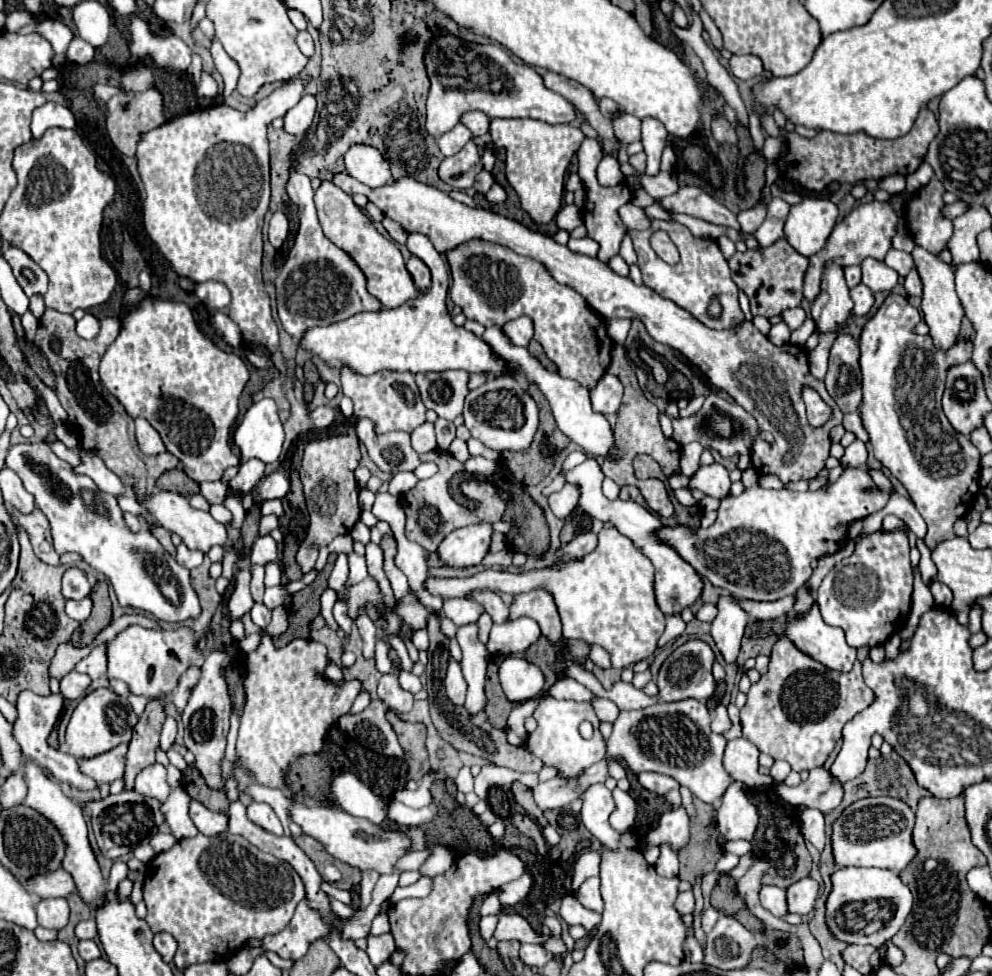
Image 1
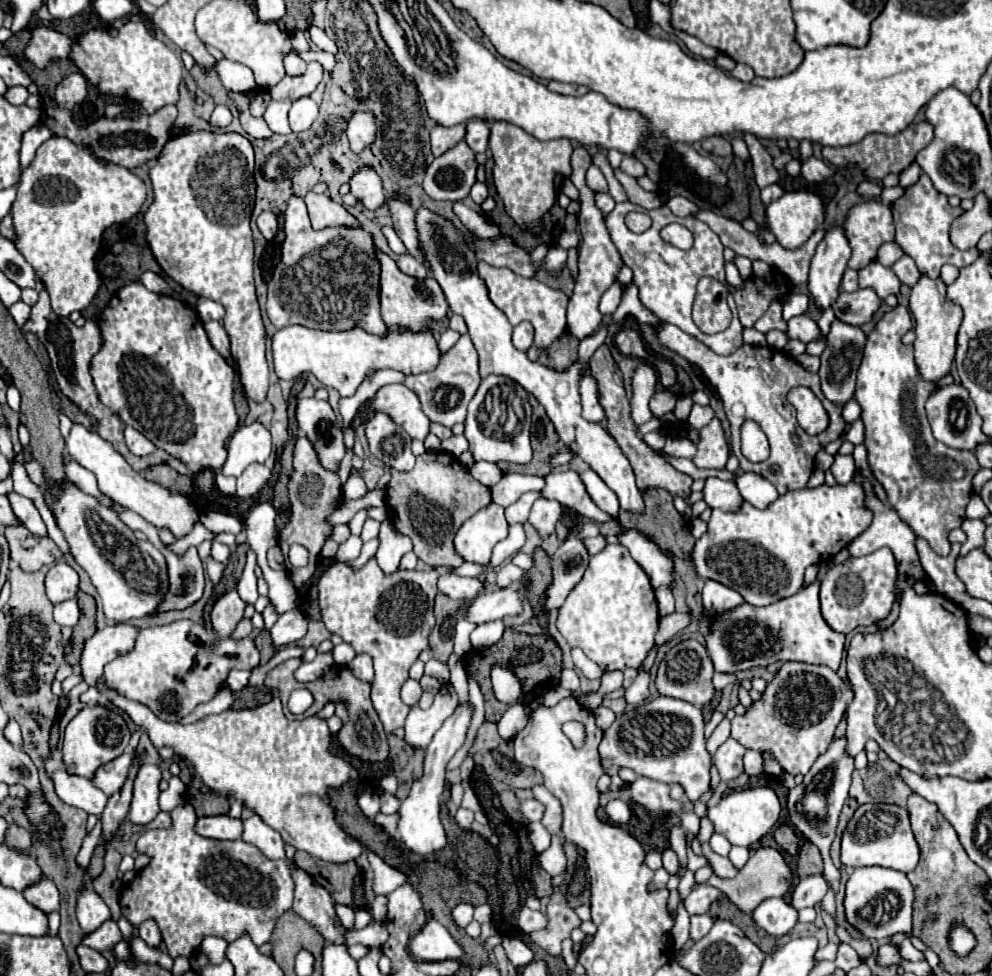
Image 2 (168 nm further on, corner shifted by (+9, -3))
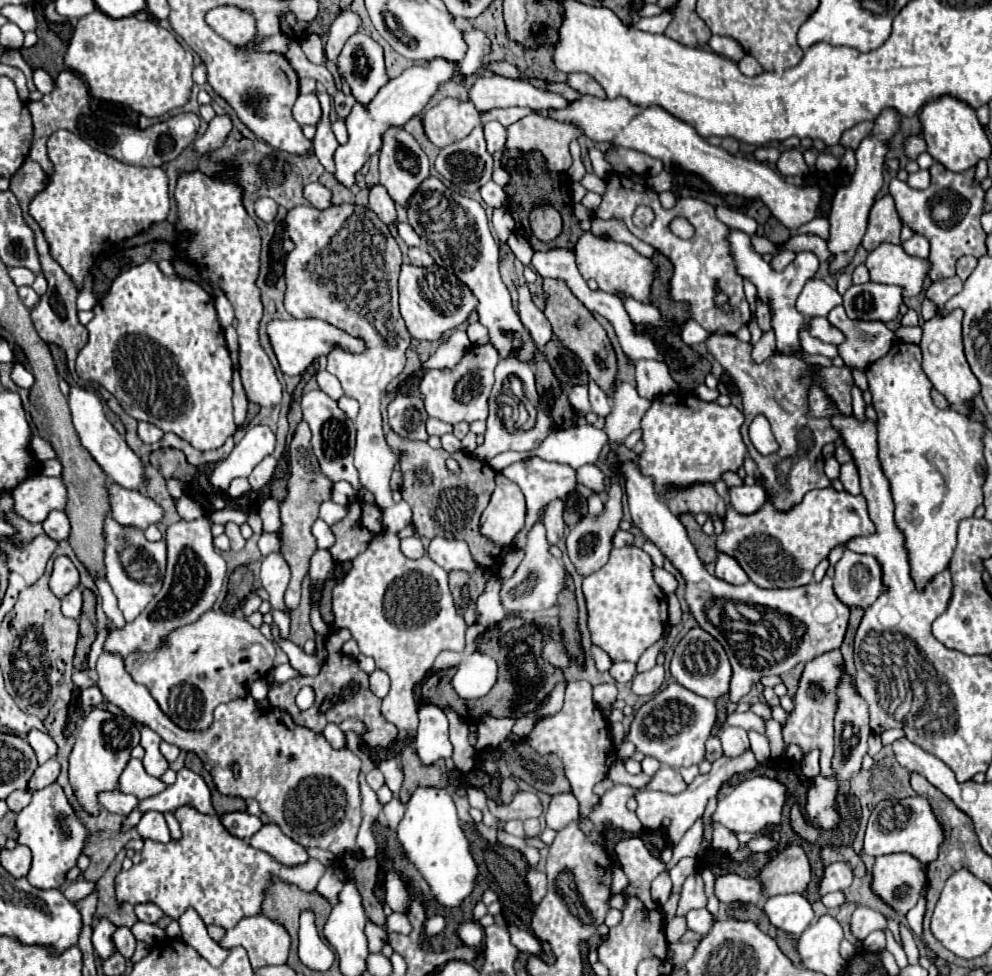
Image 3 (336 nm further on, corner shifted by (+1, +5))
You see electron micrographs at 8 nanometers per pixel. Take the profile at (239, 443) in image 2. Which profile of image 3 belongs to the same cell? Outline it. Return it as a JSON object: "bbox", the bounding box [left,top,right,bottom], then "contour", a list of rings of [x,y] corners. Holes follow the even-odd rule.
{"bbox":[210,425,276,491],"contour":[[[254,425],[246,429],[240,443],[232,449],[232,453],[216,465],[210,483],[216,489],[226,491],[230,481],[236,477],[248,477],[252,469],[266,457],[272,455],[276,445],[276,435],[268,425]]]}

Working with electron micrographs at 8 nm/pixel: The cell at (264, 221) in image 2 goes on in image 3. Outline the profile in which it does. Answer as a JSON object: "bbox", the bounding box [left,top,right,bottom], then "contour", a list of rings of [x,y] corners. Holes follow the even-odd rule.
{"bbox":[256,197,278,223],"contour":[[[262,197],[262,199],[256,201],[256,215],[258,215],[262,221],[266,221],[266,223],[274,221],[276,213],[278,213],[276,201],[272,201],[272,199],[268,199],[268,197]]]}

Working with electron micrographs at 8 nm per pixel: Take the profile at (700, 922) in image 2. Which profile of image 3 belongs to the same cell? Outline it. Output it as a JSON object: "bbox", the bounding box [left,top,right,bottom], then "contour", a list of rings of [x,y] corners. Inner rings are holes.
{"bbox":[686,909,716,935],"contour":[[[694,909],[686,915],[686,921],[688,921],[688,929],[692,929],[700,935],[706,935],[712,929],[716,917],[708,909]]]}

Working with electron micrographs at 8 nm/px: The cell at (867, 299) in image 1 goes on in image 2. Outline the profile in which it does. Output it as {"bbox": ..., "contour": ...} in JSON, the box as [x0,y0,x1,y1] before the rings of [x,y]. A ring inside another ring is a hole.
{"bbox":[832,289,882,325],"contour":[[[858,289],[852,293],[840,291],[838,299],[832,303],[832,309],[836,313],[836,319],[848,325],[864,325],[872,321],[880,305],[882,299],[874,293],[874,289]]]}

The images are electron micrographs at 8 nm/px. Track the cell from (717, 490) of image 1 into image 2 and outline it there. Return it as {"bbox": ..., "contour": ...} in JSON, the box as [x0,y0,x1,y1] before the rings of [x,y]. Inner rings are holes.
{"bbox":[704,477,744,513],"contour":[[[718,477],[706,479],[704,501],[712,509],[722,509],[722,511],[732,511],[732,513],[736,513],[744,503],[736,483],[734,481],[722,481]]]}

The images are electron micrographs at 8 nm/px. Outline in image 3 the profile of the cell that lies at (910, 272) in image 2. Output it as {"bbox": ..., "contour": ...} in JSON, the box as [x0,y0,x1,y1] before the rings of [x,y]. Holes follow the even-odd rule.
{"bbox":[902,235,930,259],"contour":[[[914,235],[912,239],[908,239],[908,241],[902,243],[902,249],[904,249],[908,255],[912,255],[912,257],[926,259],[926,257],[928,257],[928,251],[930,251],[930,245],[928,245],[926,237]]]}

